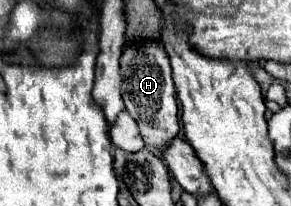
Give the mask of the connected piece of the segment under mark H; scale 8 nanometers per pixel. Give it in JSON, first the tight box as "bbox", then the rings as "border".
{"bbox":[120,41,178,159],"border":[[[156,41],[144,45],[124,47],[120,57],[122,65],[122,99],[126,103],[126,111],[138,123],[140,135],[148,149],[162,159],[166,145],[178,135],[178,103],[176,103],[176,87],[172,81],[172,67],[164,47]]]}

